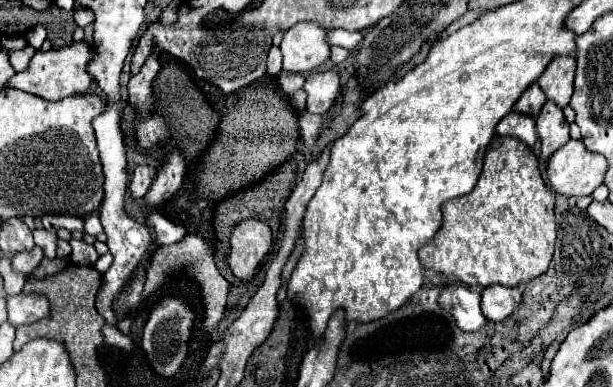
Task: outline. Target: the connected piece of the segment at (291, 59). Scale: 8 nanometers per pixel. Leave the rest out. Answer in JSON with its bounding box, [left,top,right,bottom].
[280,22,330,72]

